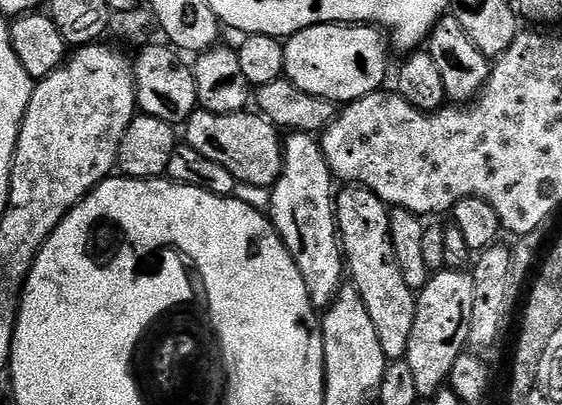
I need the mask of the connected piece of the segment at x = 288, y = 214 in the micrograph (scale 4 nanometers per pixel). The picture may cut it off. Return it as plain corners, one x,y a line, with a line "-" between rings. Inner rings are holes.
291,132
282,146
284,168
270,188
270,218
290,257
294,257
302,281
306,281
306,293
313,307
327,309
346,286
346,260
336,226
334,187
332,191
334,176
315,134

